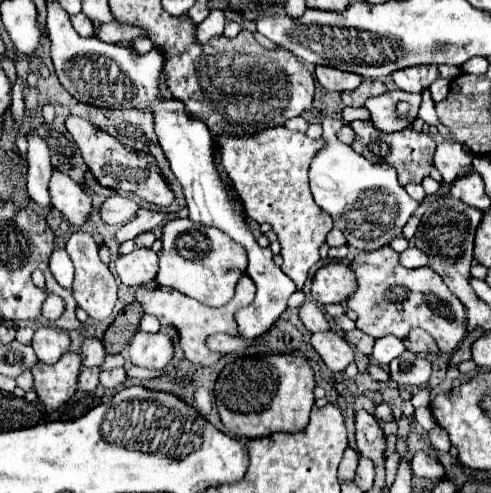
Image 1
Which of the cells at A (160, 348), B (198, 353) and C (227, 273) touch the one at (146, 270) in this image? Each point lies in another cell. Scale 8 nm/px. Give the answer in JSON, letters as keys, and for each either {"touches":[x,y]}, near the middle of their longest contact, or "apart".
{"A":"apart","B":{"touches":[143,286]},"C":{"touches":[157,268]}}

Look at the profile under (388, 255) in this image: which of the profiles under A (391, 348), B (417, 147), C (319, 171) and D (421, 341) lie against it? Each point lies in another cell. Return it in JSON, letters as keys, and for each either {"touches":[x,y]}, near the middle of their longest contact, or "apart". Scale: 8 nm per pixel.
{"A":{"touches":[392,335]},"B":"apart","C":{"touches":[374,250]},"D":{"touches":[428,333]}}

